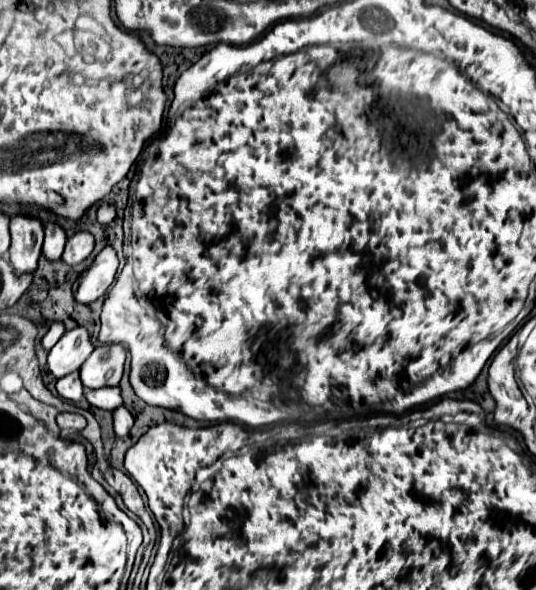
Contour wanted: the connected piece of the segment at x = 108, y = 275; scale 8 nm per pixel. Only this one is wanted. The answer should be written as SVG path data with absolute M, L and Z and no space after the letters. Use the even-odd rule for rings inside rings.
M106 245L96 255L96 259L92 261L92 265L80 273L80 277L78 277L78 289L74 293L76 301L80 301L80 303L92 303L98 297L106 295L108 287L112 285L112 281L116 277L116 269L118 269L116 251L110 245Z

